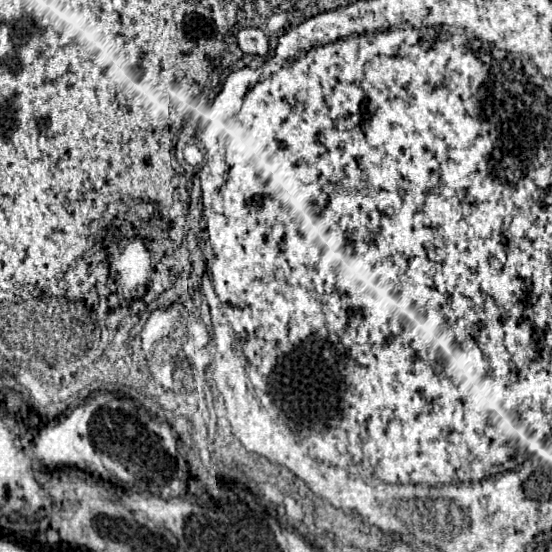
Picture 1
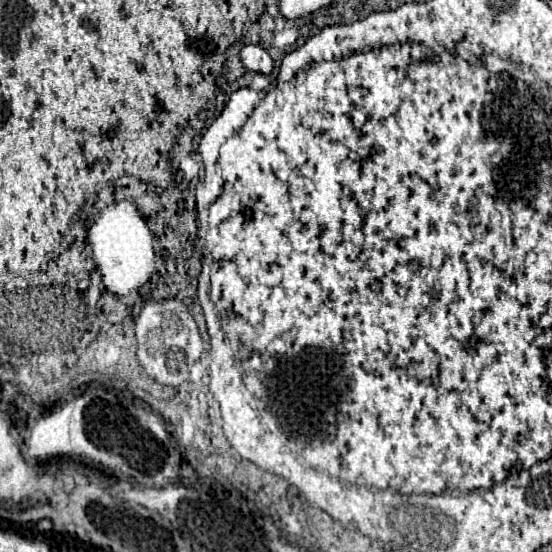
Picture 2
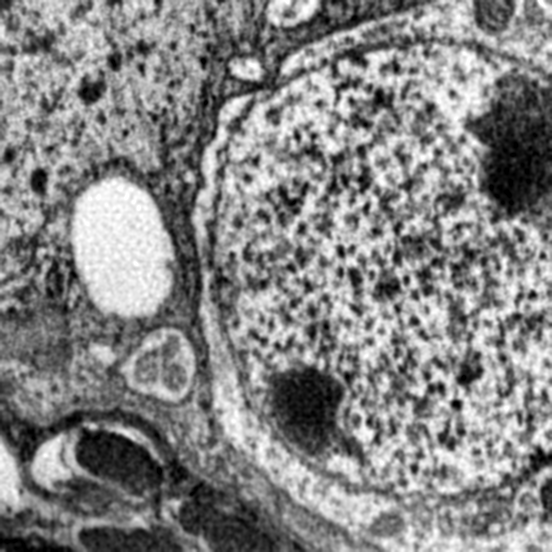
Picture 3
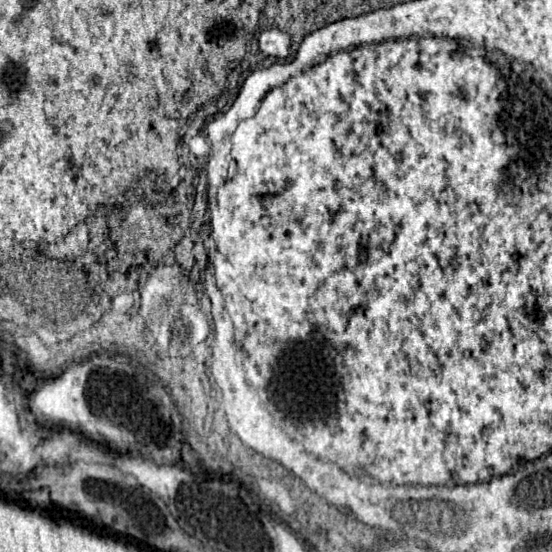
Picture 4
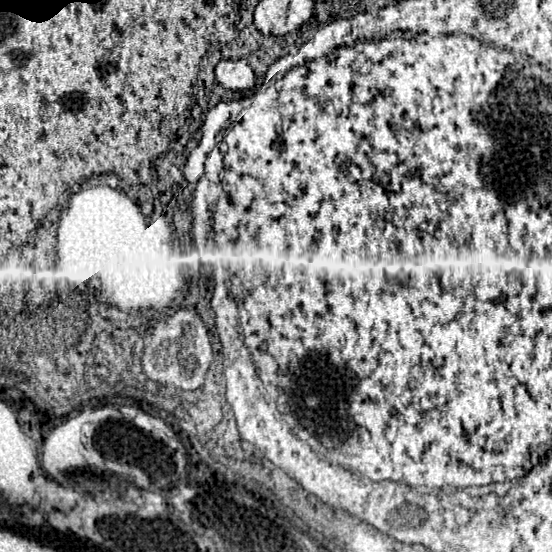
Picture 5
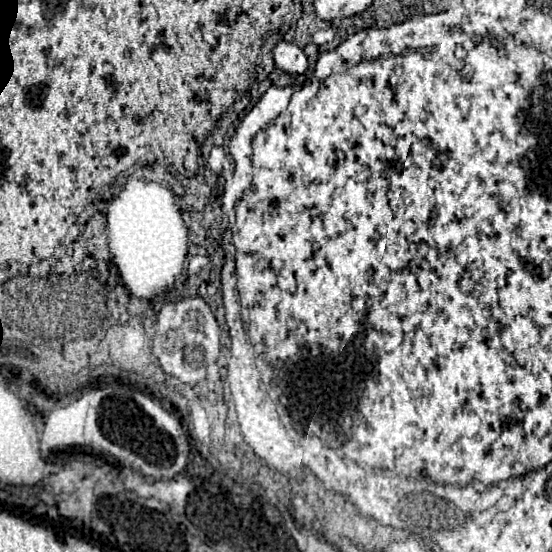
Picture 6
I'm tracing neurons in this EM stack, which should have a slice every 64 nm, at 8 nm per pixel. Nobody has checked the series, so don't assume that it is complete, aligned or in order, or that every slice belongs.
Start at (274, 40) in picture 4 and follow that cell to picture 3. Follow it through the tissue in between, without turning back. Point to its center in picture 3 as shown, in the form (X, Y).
(248, 69)

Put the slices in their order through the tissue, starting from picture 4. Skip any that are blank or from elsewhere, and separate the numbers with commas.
4, 1, 2, 6, 5, 3

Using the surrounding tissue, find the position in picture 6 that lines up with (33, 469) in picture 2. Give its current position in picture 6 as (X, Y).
(46, 452)

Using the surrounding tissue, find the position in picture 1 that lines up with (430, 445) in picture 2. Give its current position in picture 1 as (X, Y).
(433, 437)

